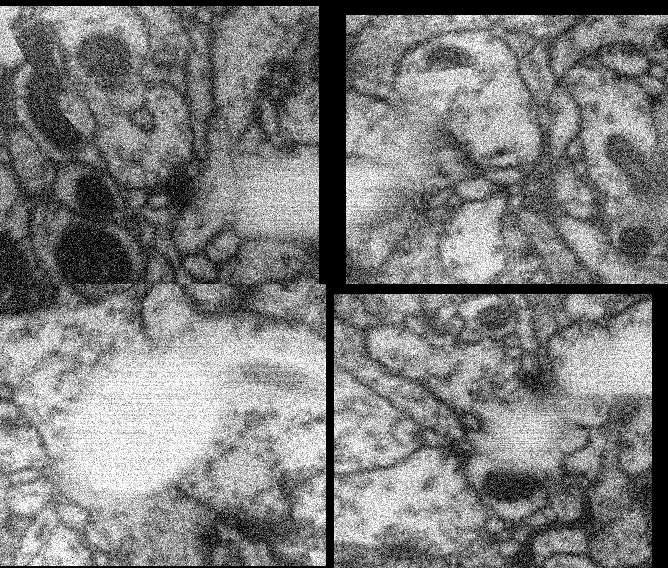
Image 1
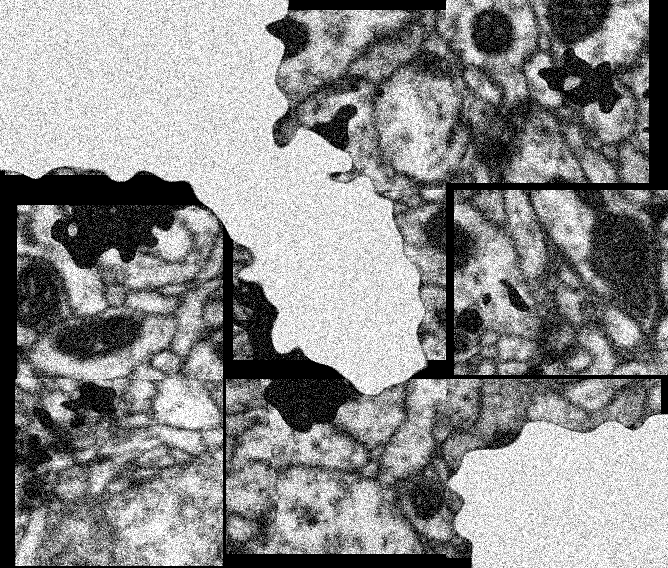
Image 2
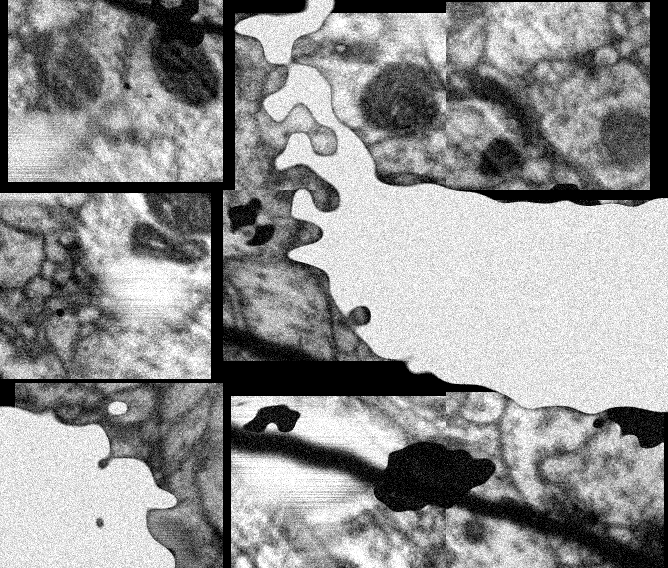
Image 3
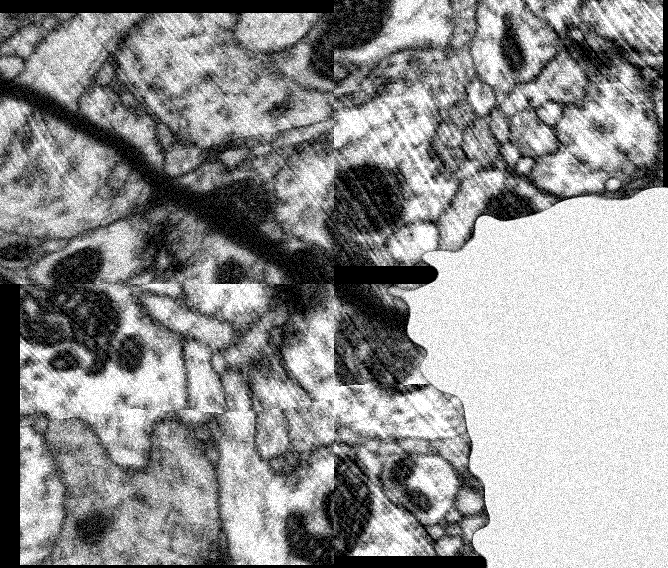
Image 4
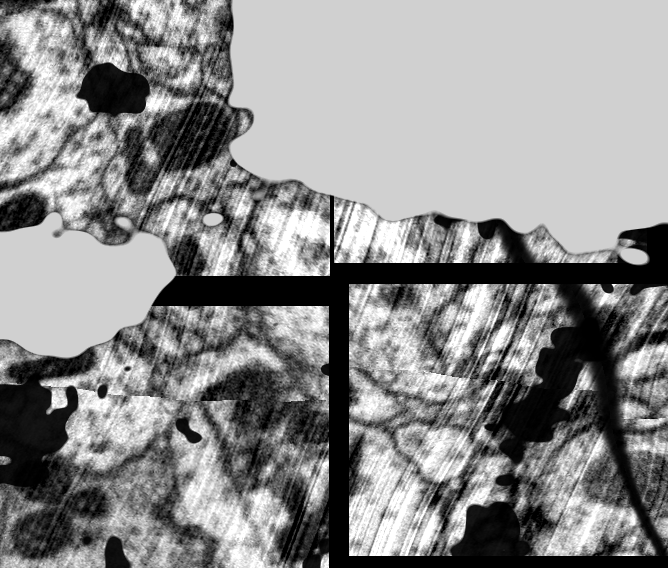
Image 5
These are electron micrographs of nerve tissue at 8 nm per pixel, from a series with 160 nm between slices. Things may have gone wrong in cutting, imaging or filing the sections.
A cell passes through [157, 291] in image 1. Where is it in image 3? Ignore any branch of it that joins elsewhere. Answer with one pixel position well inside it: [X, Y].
[5, 258]

